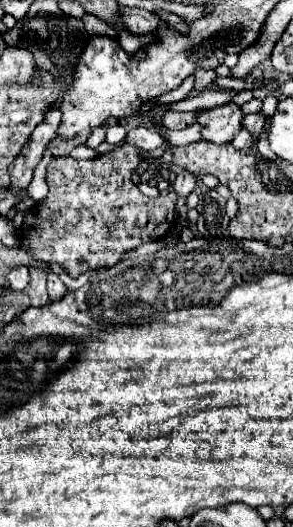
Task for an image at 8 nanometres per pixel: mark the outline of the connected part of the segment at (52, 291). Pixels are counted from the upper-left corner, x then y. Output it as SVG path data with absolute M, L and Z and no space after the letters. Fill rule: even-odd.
M49 273L49 277L47 277L47 291L49 291L51 301L57 301L57 299L61 299L61 297L67 293L67 287L65 287L63 281L59 279L59 275Z

